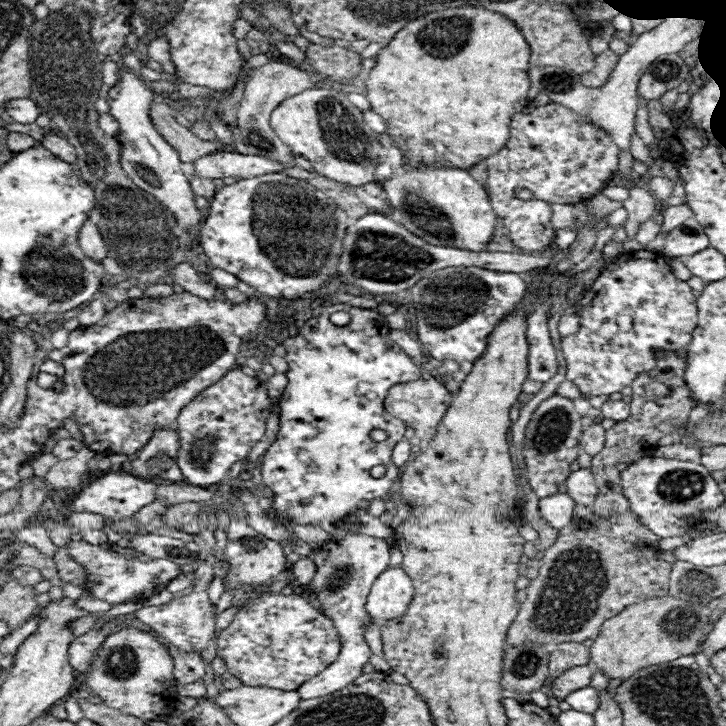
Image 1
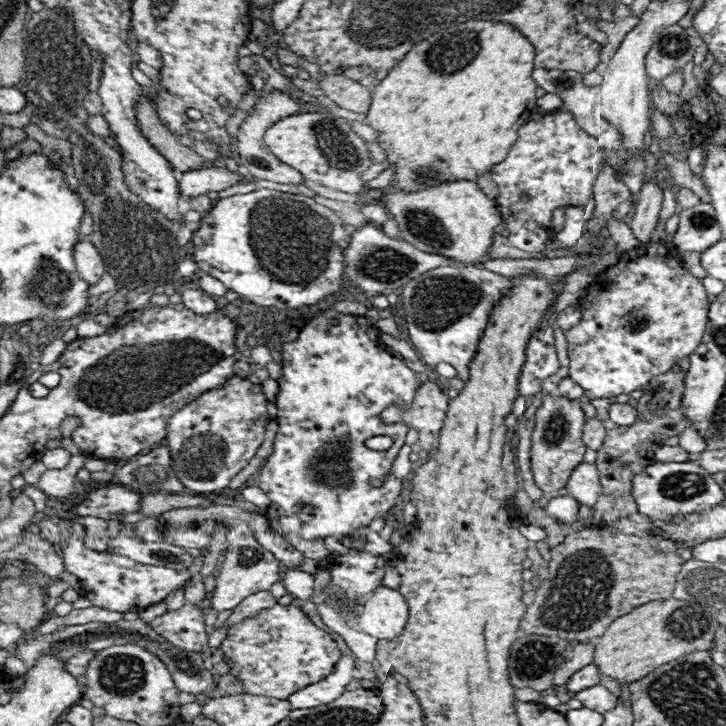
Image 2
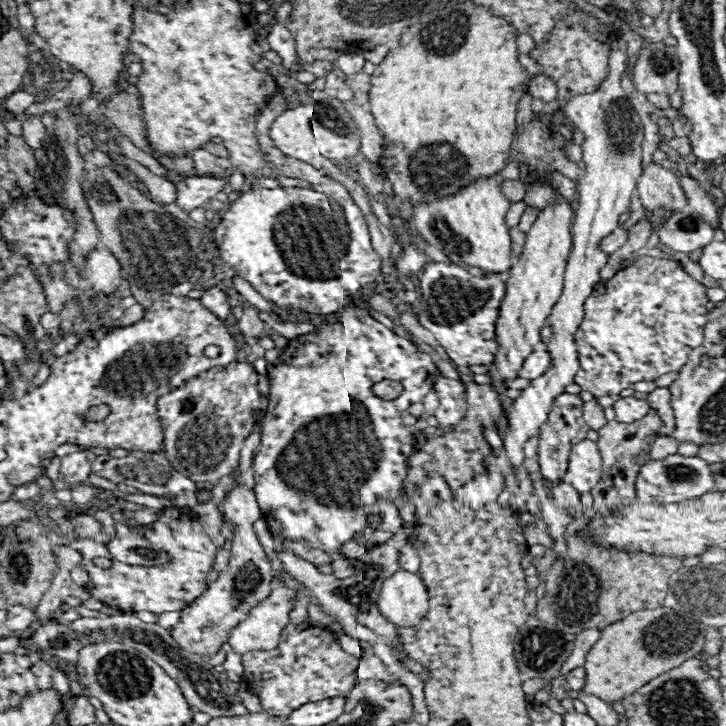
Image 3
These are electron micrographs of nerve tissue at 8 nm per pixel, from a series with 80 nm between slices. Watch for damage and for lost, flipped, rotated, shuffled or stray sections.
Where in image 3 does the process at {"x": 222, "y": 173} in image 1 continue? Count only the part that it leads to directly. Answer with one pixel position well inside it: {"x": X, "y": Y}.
{"x": 192, "y": 190}

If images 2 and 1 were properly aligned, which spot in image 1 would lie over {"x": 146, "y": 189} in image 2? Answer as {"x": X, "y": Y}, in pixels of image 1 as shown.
{"x": 152, "y": 180}

